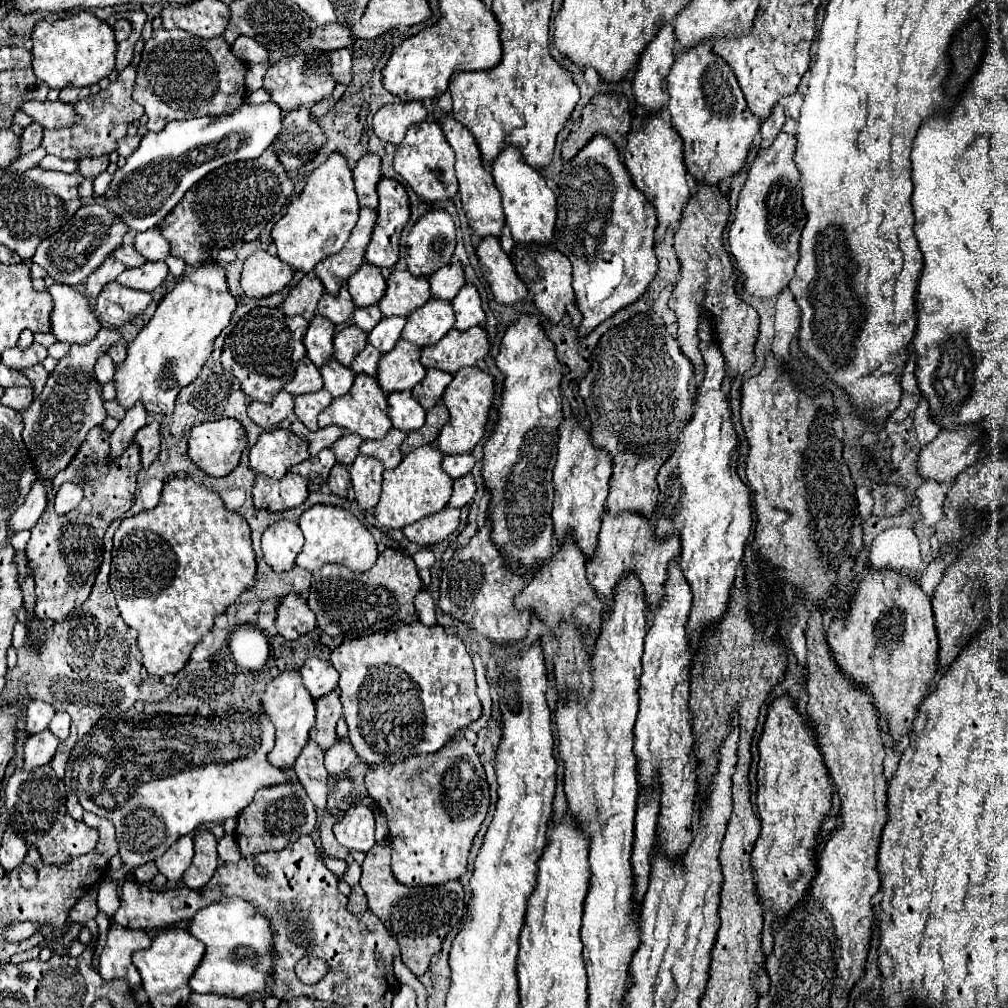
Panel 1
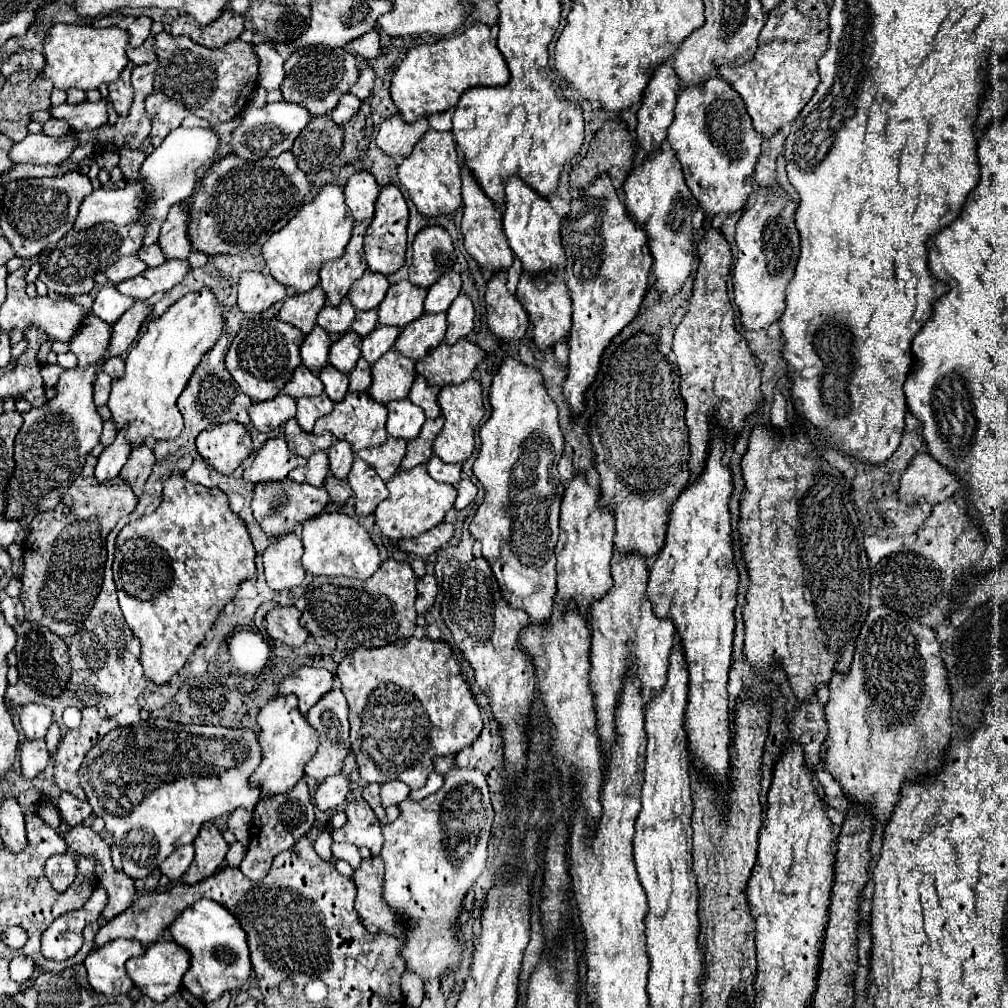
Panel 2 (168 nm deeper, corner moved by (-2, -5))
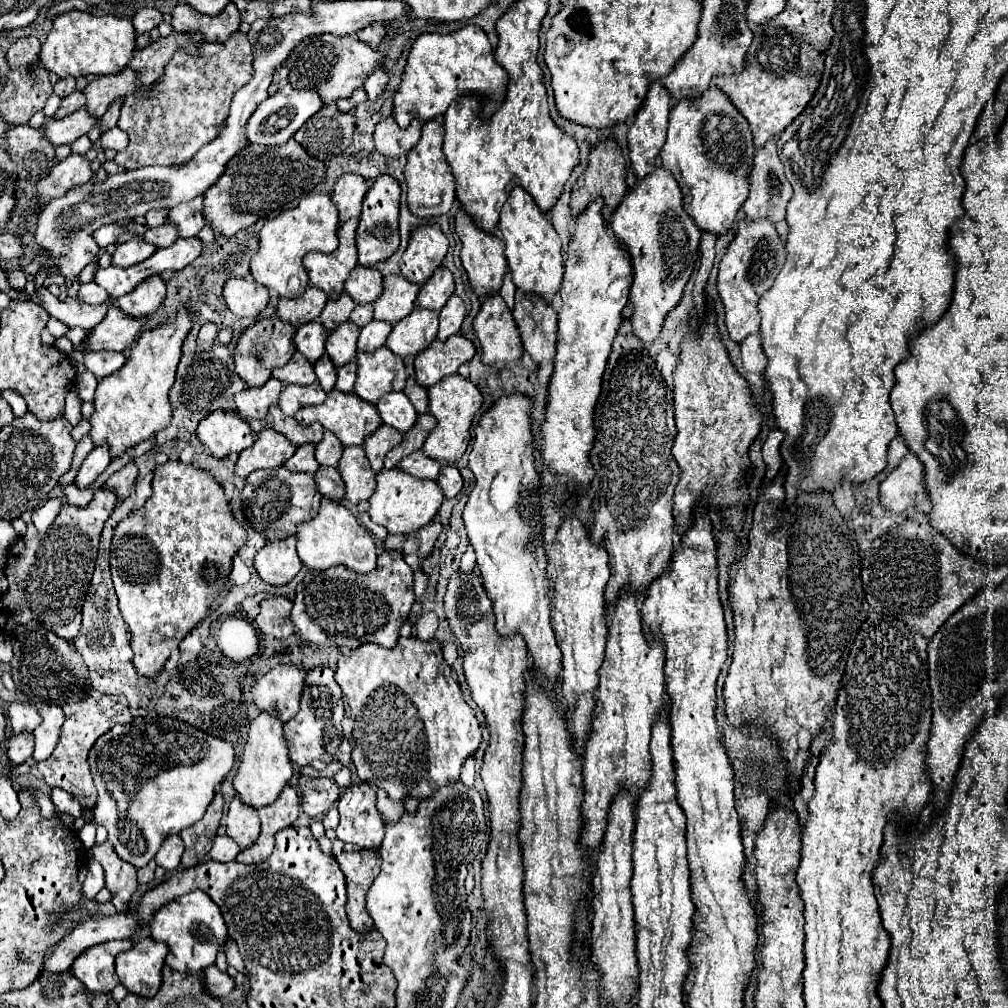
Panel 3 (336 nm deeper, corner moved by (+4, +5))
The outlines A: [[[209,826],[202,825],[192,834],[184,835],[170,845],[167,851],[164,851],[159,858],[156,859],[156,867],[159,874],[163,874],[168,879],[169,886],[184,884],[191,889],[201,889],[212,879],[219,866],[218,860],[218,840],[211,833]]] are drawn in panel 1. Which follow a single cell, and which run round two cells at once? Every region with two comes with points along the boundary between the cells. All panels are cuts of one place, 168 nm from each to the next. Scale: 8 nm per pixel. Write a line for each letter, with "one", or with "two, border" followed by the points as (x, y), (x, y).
A: two, border (191, 835), (193, 856), (181, 877), (181, 882)

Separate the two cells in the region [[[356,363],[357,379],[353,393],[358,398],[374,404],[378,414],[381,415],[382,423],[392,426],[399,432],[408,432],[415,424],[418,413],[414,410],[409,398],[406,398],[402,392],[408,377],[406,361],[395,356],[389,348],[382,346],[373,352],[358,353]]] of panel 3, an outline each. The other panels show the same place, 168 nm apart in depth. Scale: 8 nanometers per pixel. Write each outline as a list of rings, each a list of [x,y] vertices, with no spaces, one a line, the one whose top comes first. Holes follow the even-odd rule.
[[[382,346],[369,353],[358,353],[356,356],[357,379],[353,393],[367,402],[377,403],[389,392],[402,391],[408,373],[406,361],[399,358]]]
[[[402,391],[385,394],[374,406],[381,415],[382,423],[388,424],[402,433],[408,432],[413,427],[418,415],[413,404]]]

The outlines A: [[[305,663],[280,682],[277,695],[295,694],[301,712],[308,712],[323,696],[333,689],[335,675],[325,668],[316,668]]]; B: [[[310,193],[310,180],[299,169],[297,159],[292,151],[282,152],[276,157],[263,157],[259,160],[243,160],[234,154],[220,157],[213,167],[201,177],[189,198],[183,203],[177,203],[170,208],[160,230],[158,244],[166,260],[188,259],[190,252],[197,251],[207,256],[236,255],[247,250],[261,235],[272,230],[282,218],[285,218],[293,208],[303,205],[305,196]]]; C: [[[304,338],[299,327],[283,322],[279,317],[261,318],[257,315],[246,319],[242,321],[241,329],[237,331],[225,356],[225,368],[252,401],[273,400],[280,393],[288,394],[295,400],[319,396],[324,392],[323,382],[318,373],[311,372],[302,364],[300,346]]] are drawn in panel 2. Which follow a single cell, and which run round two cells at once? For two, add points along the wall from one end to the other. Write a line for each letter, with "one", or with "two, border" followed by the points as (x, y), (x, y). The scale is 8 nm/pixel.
A: one
B: two, border (183, 203), (187, 214), (186, 236), (193, 250)
C: two, border (301, 364), (292, 372), (292, 375), (282, 387), (282, 392)

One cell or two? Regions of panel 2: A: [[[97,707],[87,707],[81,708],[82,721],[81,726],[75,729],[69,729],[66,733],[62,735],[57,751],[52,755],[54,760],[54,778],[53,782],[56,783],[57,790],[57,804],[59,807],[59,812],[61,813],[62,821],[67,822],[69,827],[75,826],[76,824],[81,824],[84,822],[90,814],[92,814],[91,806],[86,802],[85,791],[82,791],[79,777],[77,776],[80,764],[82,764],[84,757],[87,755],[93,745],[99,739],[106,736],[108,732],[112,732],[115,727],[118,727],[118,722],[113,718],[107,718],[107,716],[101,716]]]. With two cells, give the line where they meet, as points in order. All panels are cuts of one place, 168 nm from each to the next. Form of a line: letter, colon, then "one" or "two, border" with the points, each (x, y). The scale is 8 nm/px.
A: two, border (59, 792), (67, 791), (85, 800)

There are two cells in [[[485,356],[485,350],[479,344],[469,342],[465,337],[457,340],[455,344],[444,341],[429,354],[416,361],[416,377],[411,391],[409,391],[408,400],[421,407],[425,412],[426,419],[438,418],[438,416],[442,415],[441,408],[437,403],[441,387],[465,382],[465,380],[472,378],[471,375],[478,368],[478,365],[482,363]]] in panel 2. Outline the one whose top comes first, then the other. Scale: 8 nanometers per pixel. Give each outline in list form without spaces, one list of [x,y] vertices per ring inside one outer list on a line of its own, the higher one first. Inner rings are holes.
[[[460,338],[455,344],[444,341],[429,354],[416,361],[416,373],[421,374],[430,386],[458,384],[472,378],[472,374],[486,356],[485,350]]]
[[[416,373],[411,391],[409,391],[408,400],[411,400],[416,406],[420,406],[425,412],[426,419],[438,418],[442,415],[441,408],[437,403],[439,397],[439,386],[430,386],[421,374]]]

